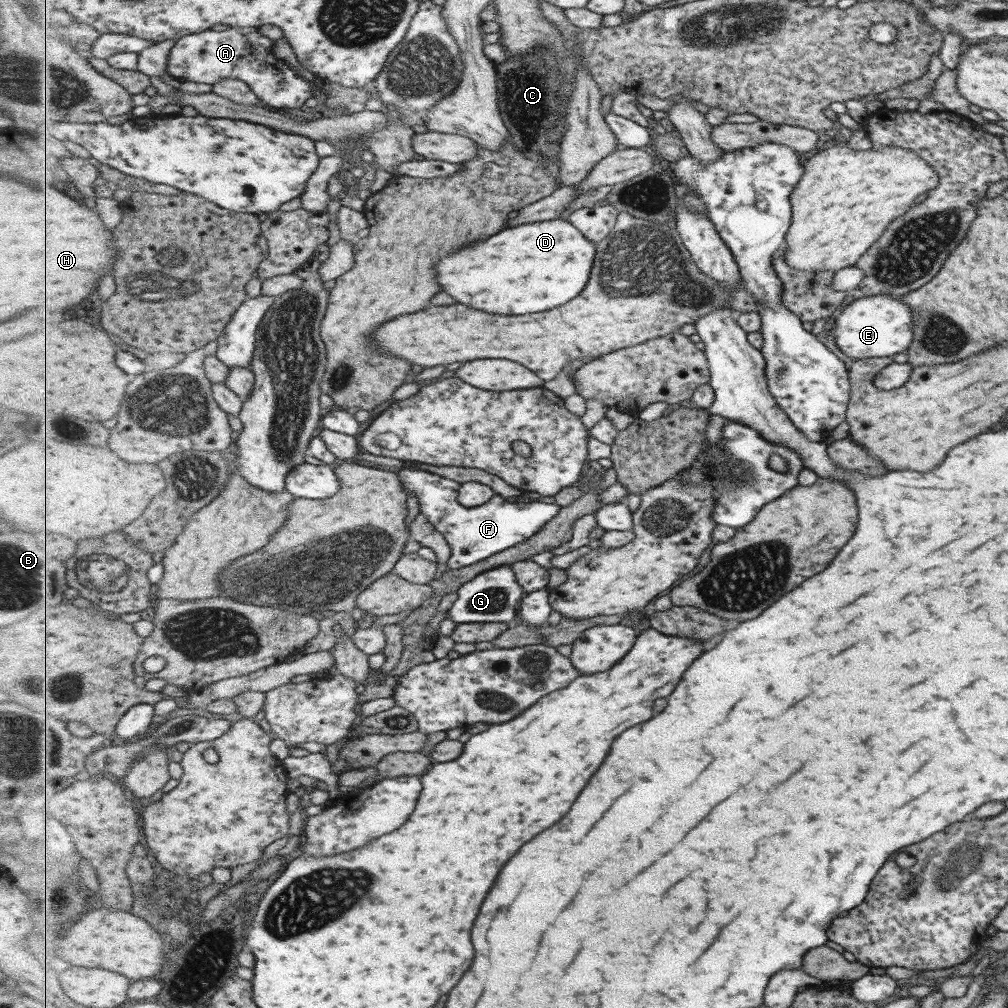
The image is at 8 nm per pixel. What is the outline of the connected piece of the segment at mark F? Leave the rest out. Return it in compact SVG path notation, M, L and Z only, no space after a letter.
M410 467L397 471L400 474L400 478L404 481L403 487L405 487L405 491L417 498L419 508L421 512L427 516L429 523L433 524L435 529L444 535L451 550L451 555L446 564L451 569L471 566L489 557L493 557L499 552L503 552L504 550L513 548L513 546L517 546L517 544L525 542L525 540L531 538L531 536L535 536L539 530L543 529L545 524L551 522L551 520L561 512L562 508L562 506L557 503L550 504L540 501L517 503L509 502L508 500L507 502L505 498L498 494L495 498L491 498L490 502L483 504L483 506L467 508L463 506L458 499L461 483Z

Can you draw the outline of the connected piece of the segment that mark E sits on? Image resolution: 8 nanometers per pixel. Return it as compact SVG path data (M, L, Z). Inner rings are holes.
M879 293L860 297L843 308L833 322L834 342L849 358L861 359L871 356L889 356L904 352L911 344L911 307L900 296Z

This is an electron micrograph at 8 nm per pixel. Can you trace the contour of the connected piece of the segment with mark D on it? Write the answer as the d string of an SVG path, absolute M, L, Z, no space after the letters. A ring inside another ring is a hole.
M557 218L503 230L491 240L477 244L475 248L465 248L463 252L455 252L455 256L449 256L439 266L439 280L443 280L445 292L455 296L463 304L483 308L487 312L521 316L531 312L553 310L579 296L589 284L595 256L597 256L597 243L585 238L585 234L569 220Z

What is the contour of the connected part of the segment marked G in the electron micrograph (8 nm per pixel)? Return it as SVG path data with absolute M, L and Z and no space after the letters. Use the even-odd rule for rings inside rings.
M512 565L499 566L479 574L477 578L466 582L458 590L458 599L450 610L450 617L455 624L505 622L512 623L517 616L521 600L527 592L517 580Z

